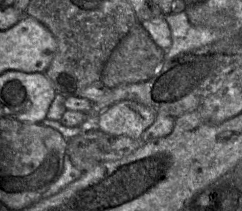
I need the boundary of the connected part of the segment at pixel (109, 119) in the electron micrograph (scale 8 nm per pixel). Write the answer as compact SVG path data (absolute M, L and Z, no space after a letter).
M123 100L107 107L96 117L96 129L112 137L140 140L155 121L156 112L134 101Z

